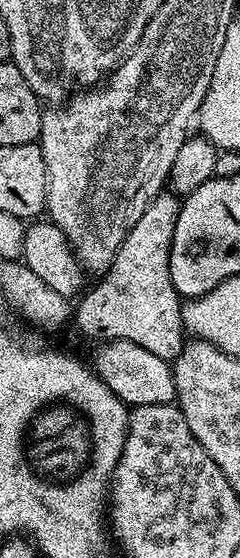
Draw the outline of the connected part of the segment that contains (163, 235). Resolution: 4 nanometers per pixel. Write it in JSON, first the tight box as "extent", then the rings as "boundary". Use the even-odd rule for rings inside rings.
{"extent":[73,192,184,336],"boundary":[[[161,192],[151,199],[145,212],[141,212],[141,220],[137,220],[133,228],[129,228],[129,236],[125,236],[107,273],[96,281],[99,283],[91,291],[88,289],[82,295],[83,303],[79,307],[77,305],[74,307],[73,322],[79,325],[81,333],[107,334],[103,336],[143,336],[139,334],[147,334],[151,330],[151,314],[163,314],[163,326],[169,333],[180,335],[184,333],[181,299],[175,293],[173,280],[169,276],[169,252],[180,205],[180,199],[171,192]]]}

